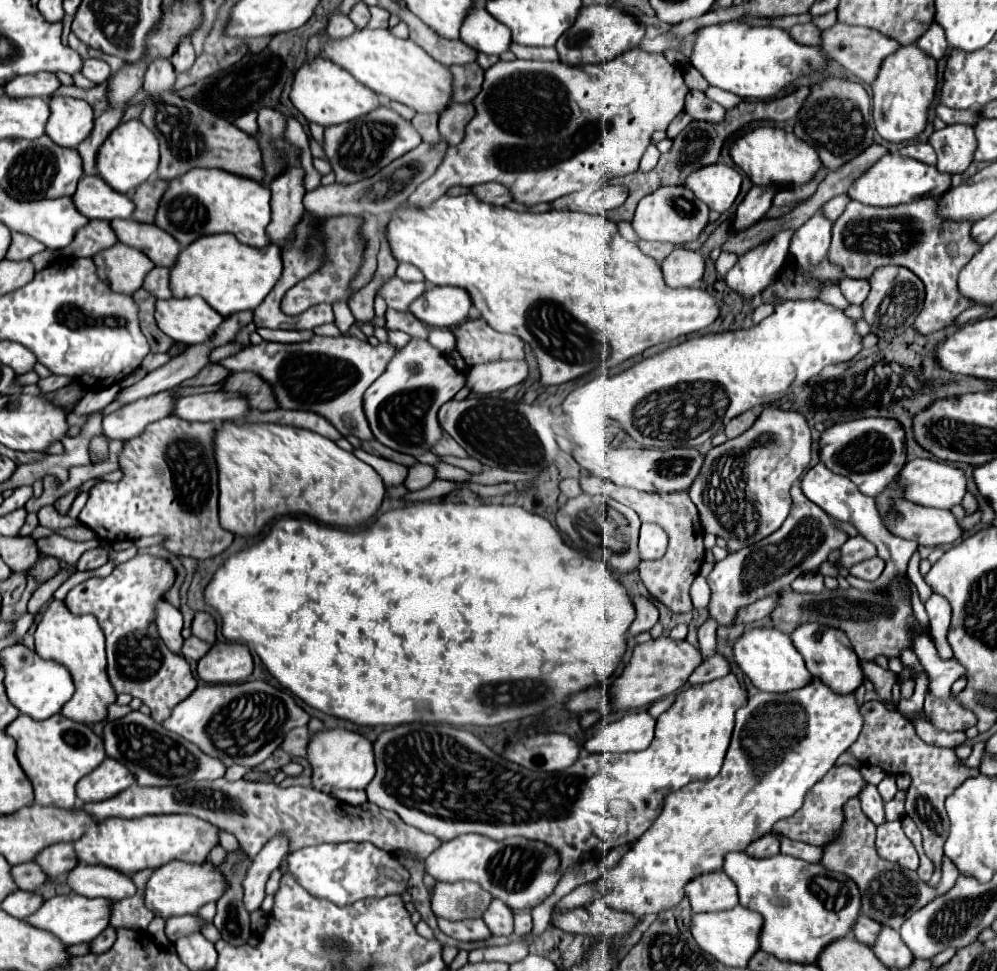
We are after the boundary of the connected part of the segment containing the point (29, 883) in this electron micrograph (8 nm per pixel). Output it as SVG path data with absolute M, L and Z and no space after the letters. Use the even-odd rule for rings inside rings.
M34 861L14 865L10 873L12 873L16 887L22 891L34 891L38 885L42 885L46 881L46 873Z

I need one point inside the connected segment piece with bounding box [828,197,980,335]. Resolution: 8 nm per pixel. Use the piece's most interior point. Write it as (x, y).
(864, 238)

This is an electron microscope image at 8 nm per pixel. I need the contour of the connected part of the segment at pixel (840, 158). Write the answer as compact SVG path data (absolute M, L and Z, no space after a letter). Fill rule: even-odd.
M826 79L822 85L812 87L810 97L802 105L802 111L796 115L794 133L810 147L814 147L822 163L836 171L864 149L872 145L874 131L870 127L870 97L860 83Z

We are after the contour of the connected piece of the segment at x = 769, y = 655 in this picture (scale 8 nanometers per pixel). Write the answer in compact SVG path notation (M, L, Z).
M774 627L746 631L734 645L734 661L750 677L754 687L766 693L788 693L812 681L812 675L790 637Z

